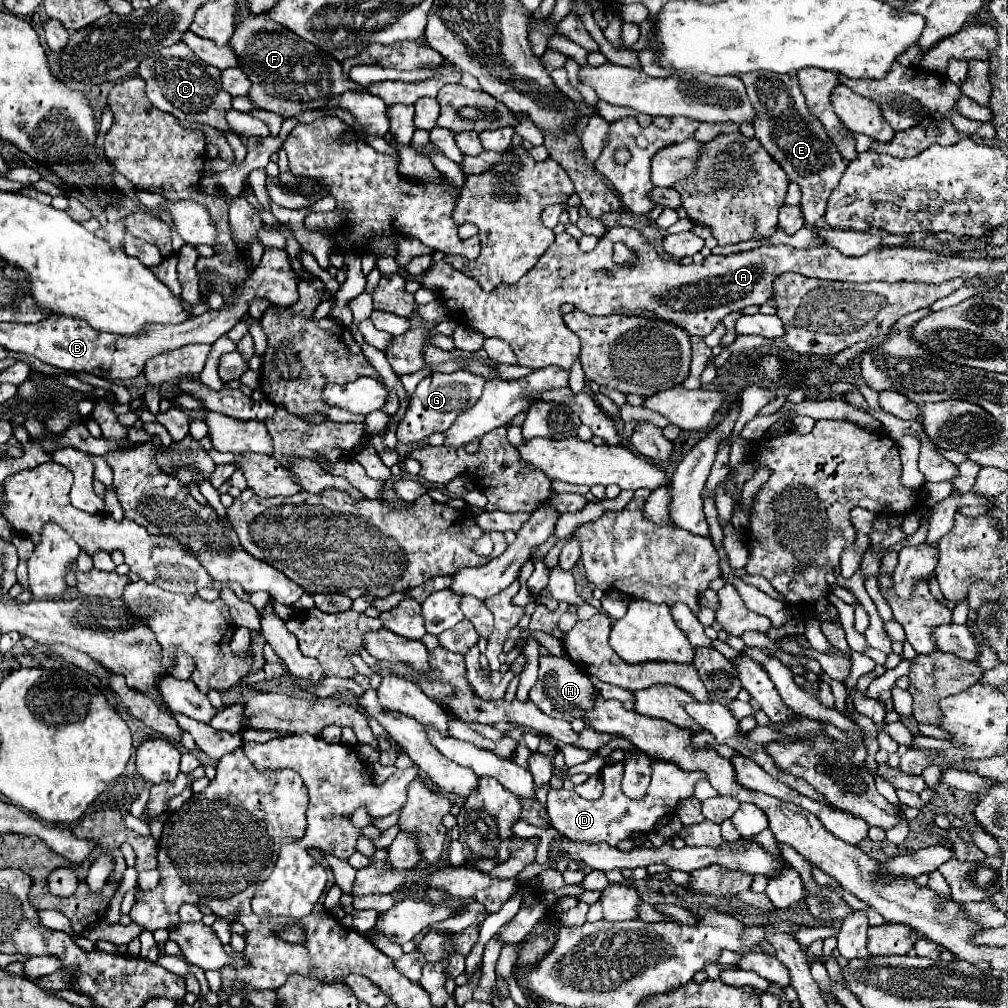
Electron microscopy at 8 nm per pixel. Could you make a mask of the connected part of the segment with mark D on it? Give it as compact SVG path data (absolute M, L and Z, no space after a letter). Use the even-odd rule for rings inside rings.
M607 762L601 770L605 792L599 800L585 800L579 798L574 790L565 788L551 789L547 794L547 806L549 806L549 820L551 826L557 828L561 834L565 834L573 842L583 844L609 844L617 846L621 840L631 838L635 832L651 832L659 820L673 816L677 810L677 804L689 796L693 796L693 784L699 778L705 778L705 774L697 772L685 772L679 766L665 764L665 762L653 762L651 764L651 786L647 790L647 796L643 800L631 800L625 796L617 796L617 788L621 786L625 762Z

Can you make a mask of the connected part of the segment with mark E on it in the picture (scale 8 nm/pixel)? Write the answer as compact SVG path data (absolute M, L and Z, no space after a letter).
M755 70L749 74L739 74L743 80L749 100L753 102L757 114L757 126L755 126L755 138L761 142L761 146L771 154L771 158L787 172L791 182L797 182L803 198L801 198L801 210L805 224L813 226L827 208L827 200L835 186L839 184L841 174L847 168L847 160L841 158L829 136L825 134L825 128L809 110L805 108L805 98L799 90L797 76L795 74L775 74L771 70Z

